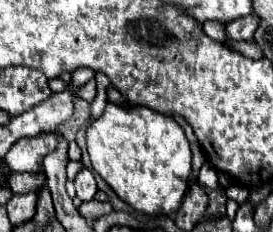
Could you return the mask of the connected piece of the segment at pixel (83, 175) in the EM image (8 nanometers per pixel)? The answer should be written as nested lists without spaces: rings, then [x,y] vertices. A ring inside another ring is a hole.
[[[80,170],[78,172],[78,176],[76,176],[76,180],[74,180],[74,184],[76,184],[76,196],[82,200],[82,202],[90,202],[92,198],[94,198],[94,194],[96,194],[96,180],[94,180],[94,176],[92,176],[92,172],[90,170]]]

